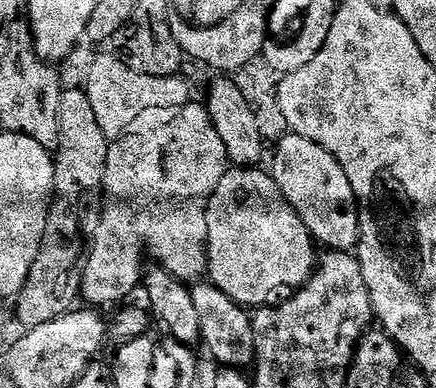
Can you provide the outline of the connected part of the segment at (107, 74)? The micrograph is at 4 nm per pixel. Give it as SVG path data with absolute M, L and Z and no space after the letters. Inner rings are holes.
M115 54L98 57L88 72L86 91L102 134L109 138L123 136L137 123L135 120L139 116L144 116L147 112L167 113L189 103L188 84L182 77L180 74L175 76L138 74L130 70L130 66Z

